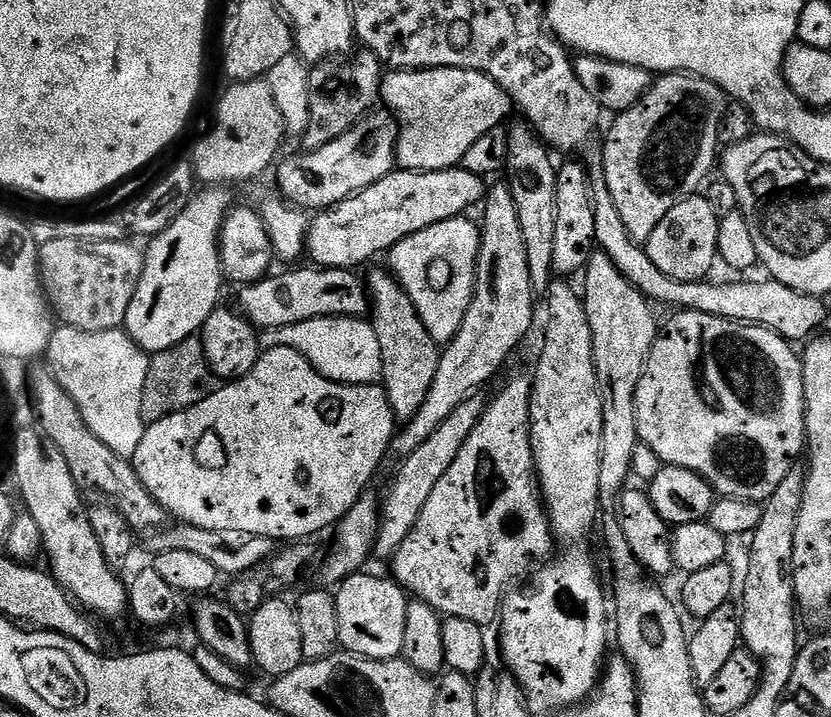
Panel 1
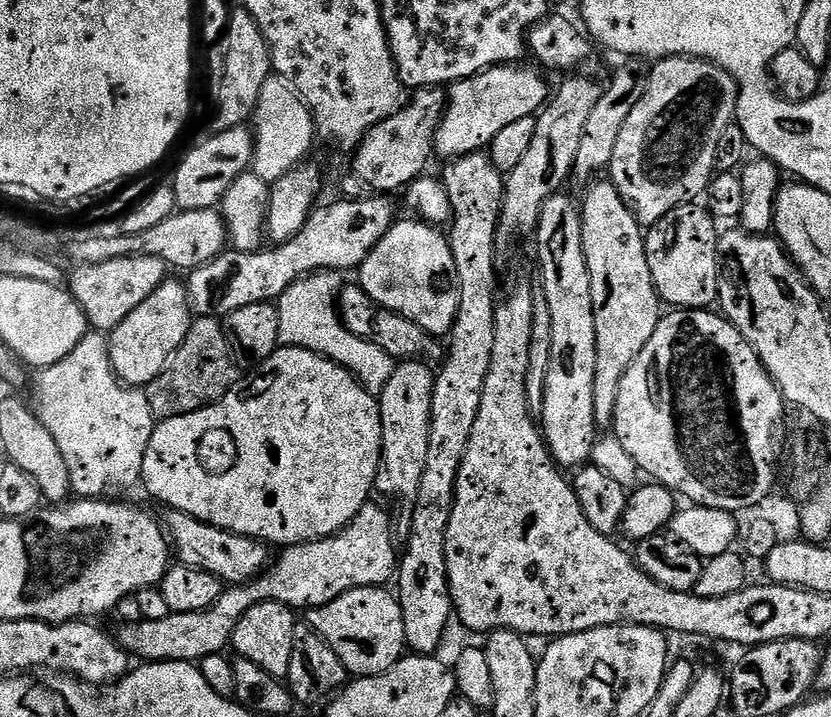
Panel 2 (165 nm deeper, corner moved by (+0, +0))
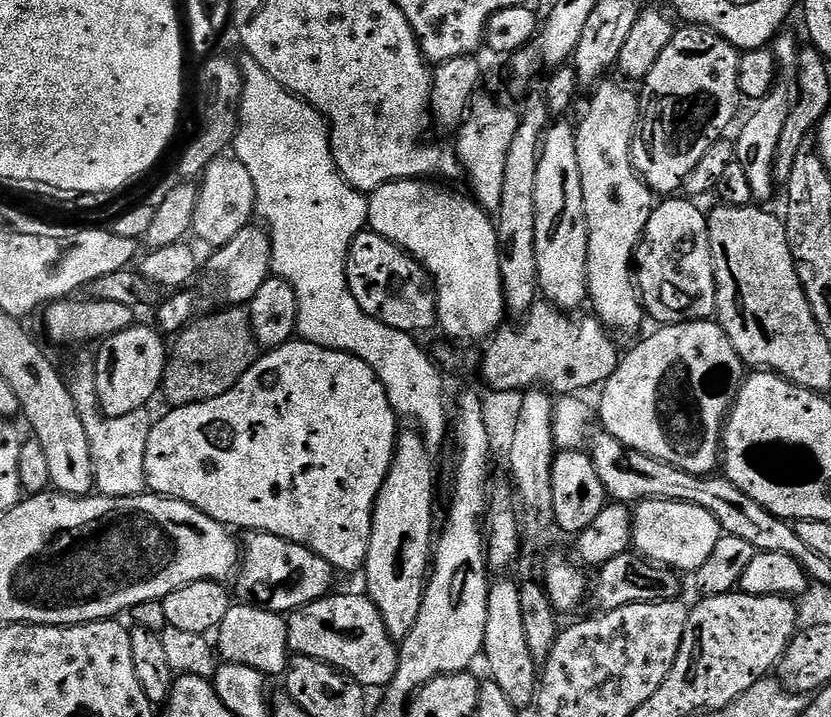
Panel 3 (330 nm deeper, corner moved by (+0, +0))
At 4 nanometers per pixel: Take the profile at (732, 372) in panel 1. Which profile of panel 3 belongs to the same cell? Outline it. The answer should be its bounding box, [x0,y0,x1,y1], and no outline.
[598,319,746,476]

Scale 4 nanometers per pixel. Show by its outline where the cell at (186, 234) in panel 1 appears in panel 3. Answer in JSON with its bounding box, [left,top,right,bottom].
[94,322,170,416]

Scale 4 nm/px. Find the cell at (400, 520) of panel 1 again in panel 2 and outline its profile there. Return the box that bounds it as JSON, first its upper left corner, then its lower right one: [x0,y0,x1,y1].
[118,502,398,664]

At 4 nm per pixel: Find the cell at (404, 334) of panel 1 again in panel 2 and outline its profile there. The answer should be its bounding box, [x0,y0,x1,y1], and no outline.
[376,360,436,506]

